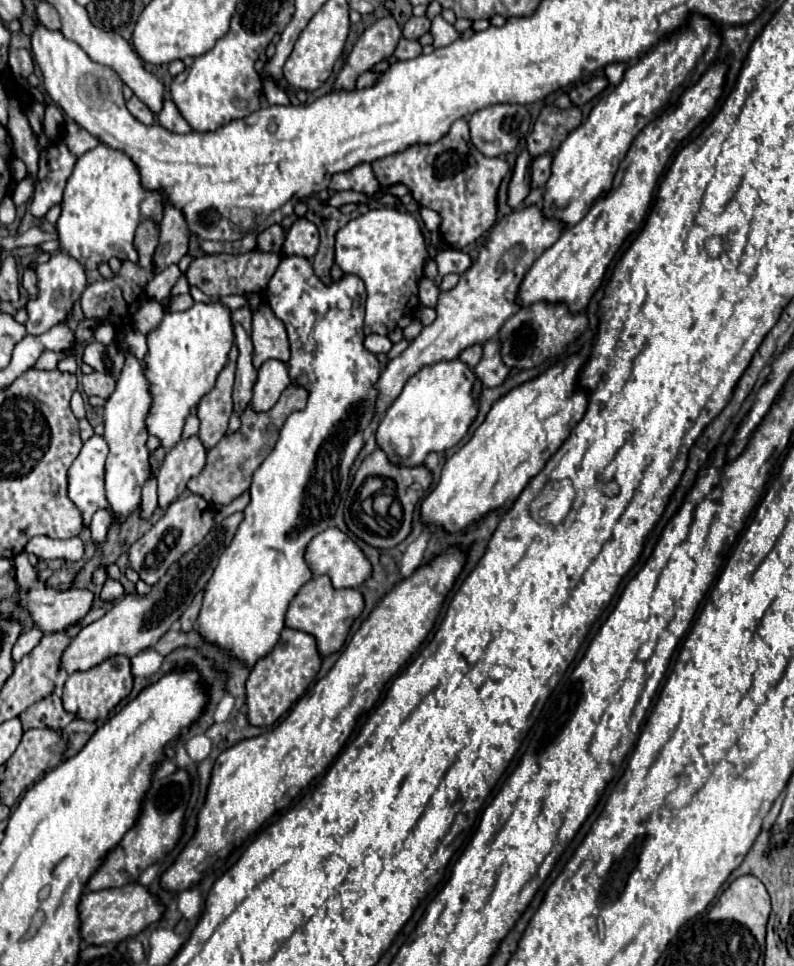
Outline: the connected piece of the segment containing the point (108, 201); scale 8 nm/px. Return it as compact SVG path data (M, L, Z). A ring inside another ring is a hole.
M102 143L92 151L78 157L72 175L66 181L64 197L62 197L62 213L56 221L60 251L78 259L78 263L90 271L100 263L108 263L112 257L136 261L138 253L132 247L134 231L144 219L152 219L160 223L164 203L158 191L146 191L140 185L140 175L136 165L122 153ZM108 247L112 251L108 251Z

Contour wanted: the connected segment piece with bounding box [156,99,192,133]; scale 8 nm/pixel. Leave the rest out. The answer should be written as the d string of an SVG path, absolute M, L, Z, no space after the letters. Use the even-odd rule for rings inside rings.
M164 99L164 105L160 109L160 113L156 115L158 125L162 125L164 129L172 131L172 133L190 133L190 125L184 121L184 117L180 115L180 111L176 109L176 105L172 103L172 99Z

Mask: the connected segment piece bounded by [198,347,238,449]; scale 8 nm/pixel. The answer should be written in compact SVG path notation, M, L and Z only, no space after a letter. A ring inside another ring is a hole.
M230 349L230 363L220 371L214 389L204 395L198 403L198 419L200 419L200 441L206 449L212 449L228 431L228 421L232 415L232 385L236 371L238 349Z

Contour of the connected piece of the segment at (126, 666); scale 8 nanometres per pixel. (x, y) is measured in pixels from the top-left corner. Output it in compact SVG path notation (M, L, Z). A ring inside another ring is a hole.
M116 655L106 659L104 663L88 669L88 671L76 671L68 677L64 683L62 703L64 709L78 719L84 721L98 721L106 719L110 711L132 691L132 673L130 673L130 659L124 655Z

